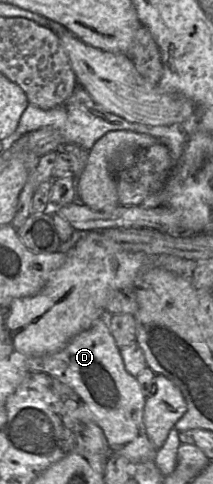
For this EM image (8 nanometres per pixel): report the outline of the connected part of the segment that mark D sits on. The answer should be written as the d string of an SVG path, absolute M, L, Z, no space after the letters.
M106 317L97 319L62 350L29 359L28 371L47 373L76 392L103 430L110 454L124 456L134 465L155 462L157 449L148 438L143 421L146 396L137 378L125 369L120 348L109 330Z

